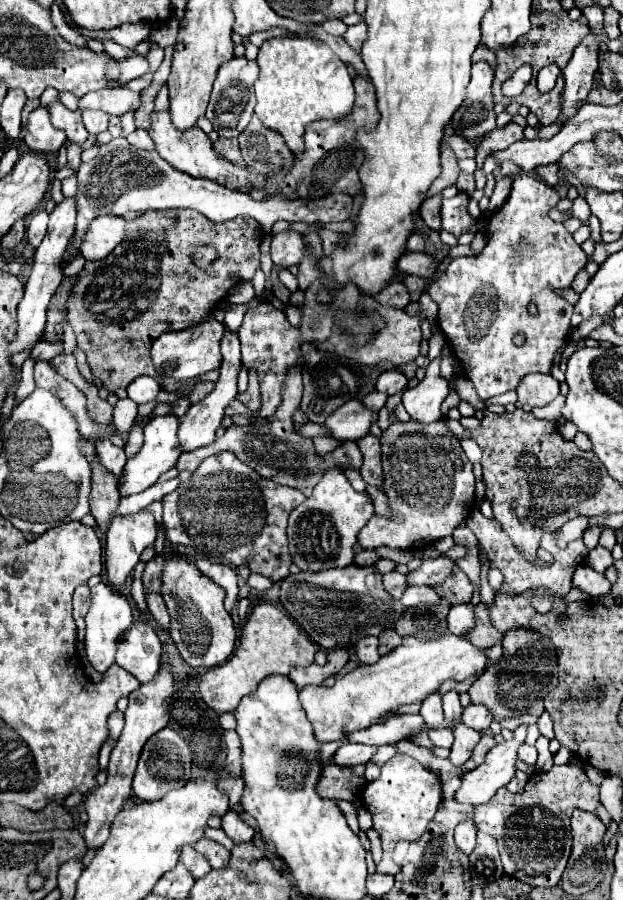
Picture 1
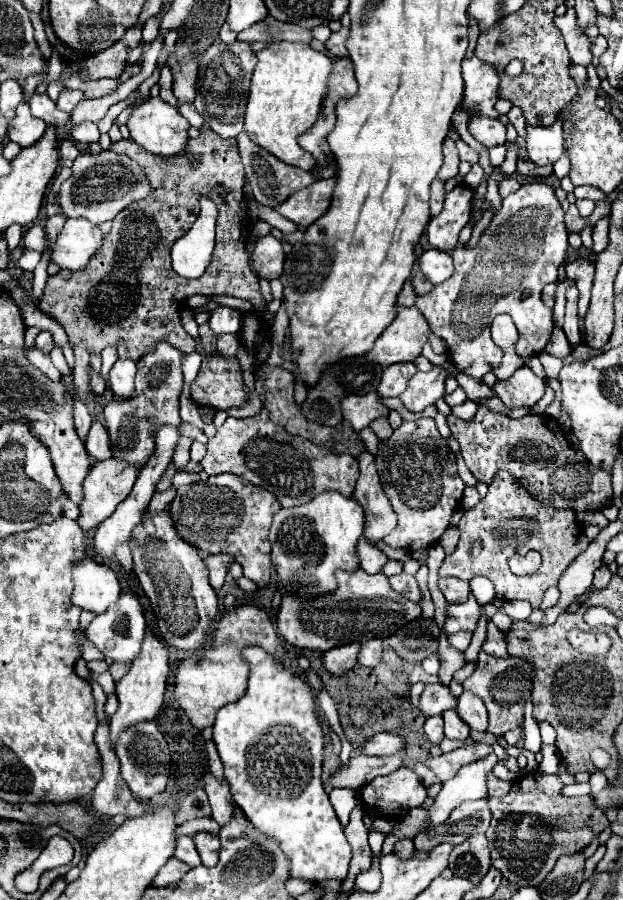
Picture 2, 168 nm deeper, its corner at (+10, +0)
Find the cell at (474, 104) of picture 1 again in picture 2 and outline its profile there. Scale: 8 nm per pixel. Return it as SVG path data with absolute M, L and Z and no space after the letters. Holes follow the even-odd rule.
M477 56L463 60L463 80L465 80L465 98L463 108L471 116L489 116L499 118L495 102L499 100L499 74L497 70L479 60Z

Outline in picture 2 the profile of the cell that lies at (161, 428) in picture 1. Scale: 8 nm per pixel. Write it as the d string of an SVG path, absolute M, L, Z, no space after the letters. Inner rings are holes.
M115 458L97 462L83 482L83 502L79 504L79 518L77 518L77 524L81 526L81 530L89 532L97 528L97 524L101 524L105 518L109 518L115 512L117 504L125 500L125 496L129 496L137 476L139 476L139 470L129 462L121 462Z

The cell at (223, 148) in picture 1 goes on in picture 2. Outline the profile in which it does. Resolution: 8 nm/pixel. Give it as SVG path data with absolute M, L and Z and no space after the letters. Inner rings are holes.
M207 124L199 128L197 138L189 138L185 152L177 156L157 156L151 152L145 152L135 142L129 140L119 140L109 146L111 152L115 154L125 154L131 160L135 160L151 186L151 194L145 200L137 200L123 208L115 218L113 218L113 228L109 234L103 236L103 242L99 250L93 254L89 264L81 270L59 270L55 276L49 276L45 292L39 300L39 310L43 314L53 316L55 320L61 322L65 328L71 344L77 342L87 342L89 352L101 354L105 346L115 346L119 352L119 358L131 358L139 360L143 356L143 350L147 344L155 342L167 342L179 351L190 354L195 351L195 340L185 330L179 318L179 312L185 304L185 300L193 294L231 294L237 298L249 300L255 308L265 306L261 292L259 292L259 280L251 274L249 270L249 254L245 250L247 238L249 238L249 210L247 210L247 200L243 194L243 164L239 156L239 146L235 138L221 138L217 136ZM191 156L199 156L201 166L197 170L191 168ZM197 194L203 194L211 198L217 206L217 240L215 240L215 250L209 268L201 278L189 280L183 276L177 276L175 270L171 268L171 256L169 250L157 250L157 248L171 248L175 240L185 236L193 222L197 220Z

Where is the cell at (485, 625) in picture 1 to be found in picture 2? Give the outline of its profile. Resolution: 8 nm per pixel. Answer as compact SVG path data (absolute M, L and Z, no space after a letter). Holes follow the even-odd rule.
M489 622L487 626L489 634L487 634L487 642L483 644L483 650L491 656L497 656L497 658L507 658L507 640L505 640L505 634L493 624Z

